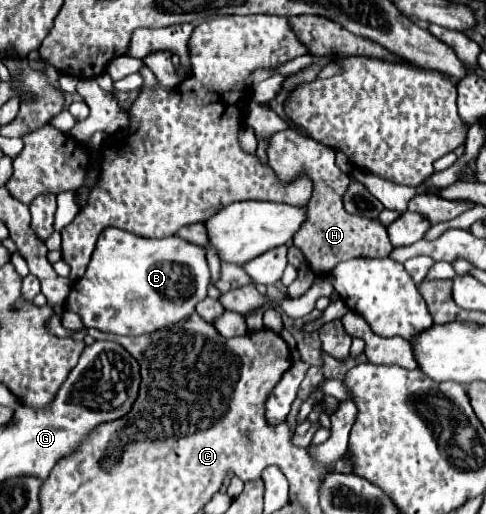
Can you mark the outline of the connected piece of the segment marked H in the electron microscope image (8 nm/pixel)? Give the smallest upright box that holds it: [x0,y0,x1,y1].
[263,131,393,275]

